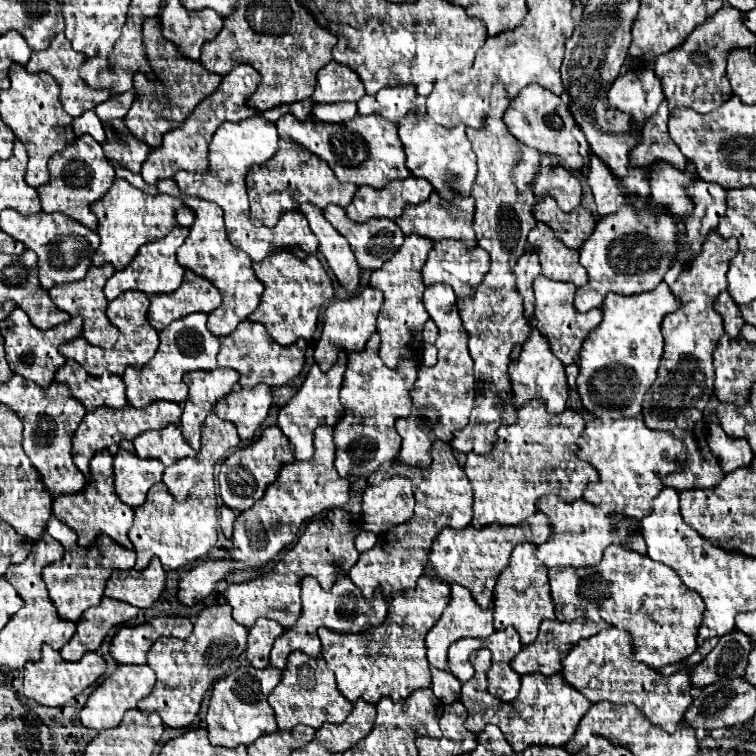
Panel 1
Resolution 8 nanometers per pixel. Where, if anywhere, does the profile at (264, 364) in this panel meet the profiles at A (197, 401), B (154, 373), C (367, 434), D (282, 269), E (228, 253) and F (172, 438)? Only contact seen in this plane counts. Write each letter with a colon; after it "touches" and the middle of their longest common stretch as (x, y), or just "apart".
A: touches (232, 369)
B: touches (218, 352)
C: apart
D: touches (273, 337)
E: touches (235, 329)
F: apart

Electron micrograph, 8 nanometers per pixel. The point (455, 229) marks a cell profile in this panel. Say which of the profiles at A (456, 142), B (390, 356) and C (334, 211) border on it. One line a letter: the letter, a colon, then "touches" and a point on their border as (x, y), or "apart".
A: touches (452, 198)
B: touches (420, 235)
C: touches (399, 227)

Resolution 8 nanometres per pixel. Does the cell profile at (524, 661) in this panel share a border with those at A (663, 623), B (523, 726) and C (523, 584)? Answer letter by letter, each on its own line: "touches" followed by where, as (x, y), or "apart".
A: touches (573, 619)
B: touches (540, 673)
C: touches (536, 634)

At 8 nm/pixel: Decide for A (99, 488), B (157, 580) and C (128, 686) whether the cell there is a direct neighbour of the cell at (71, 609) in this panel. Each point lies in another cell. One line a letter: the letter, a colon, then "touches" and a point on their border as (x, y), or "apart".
A: touches (111, 540)
B: touches (111, 575)
C: apart

